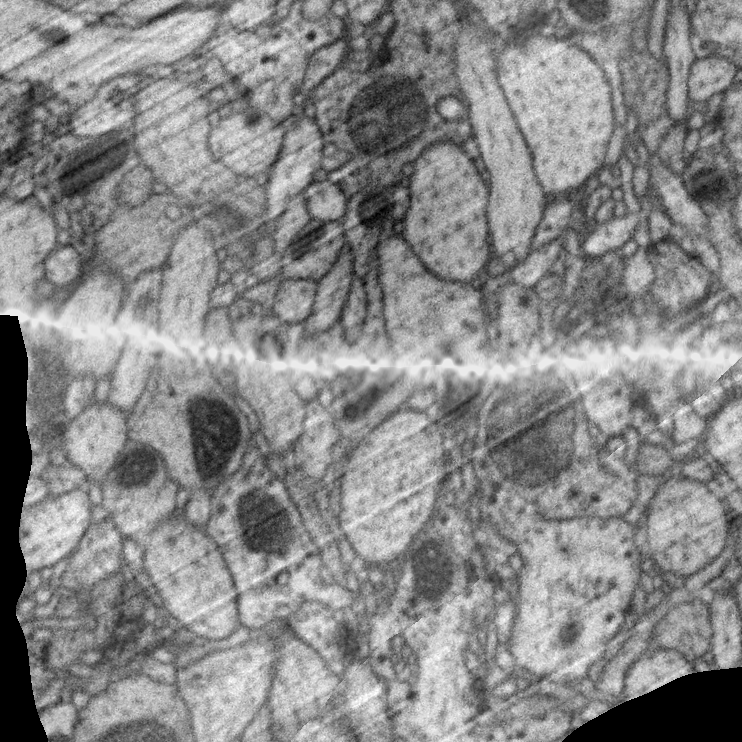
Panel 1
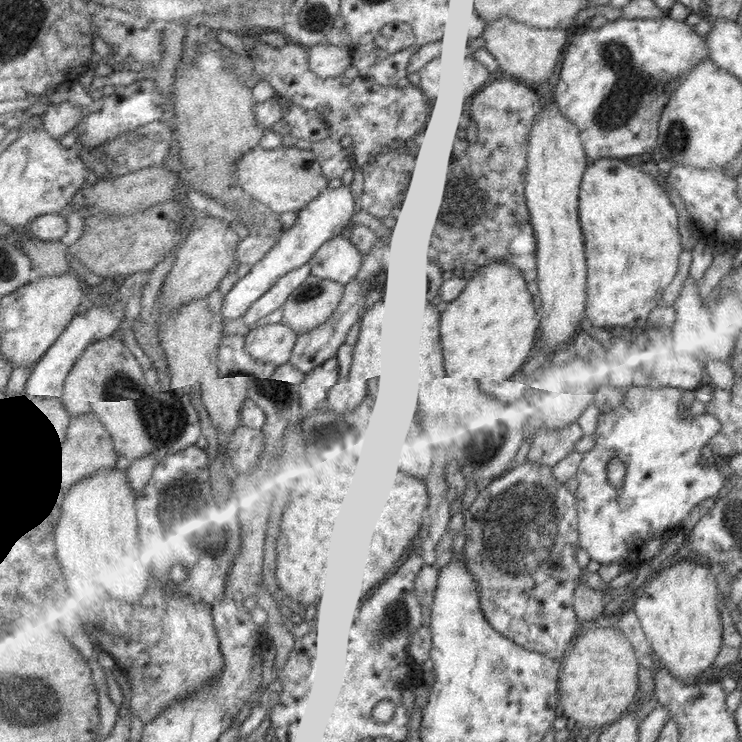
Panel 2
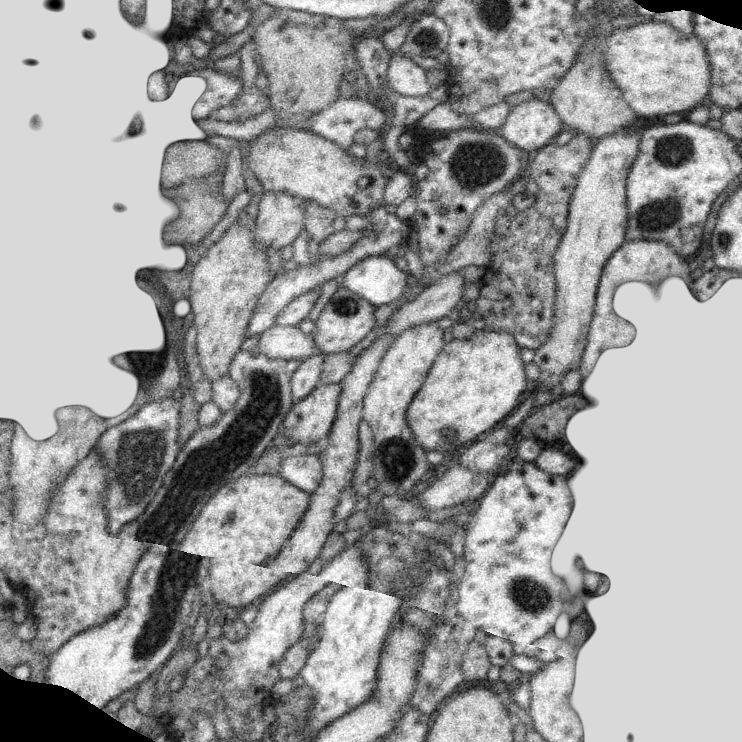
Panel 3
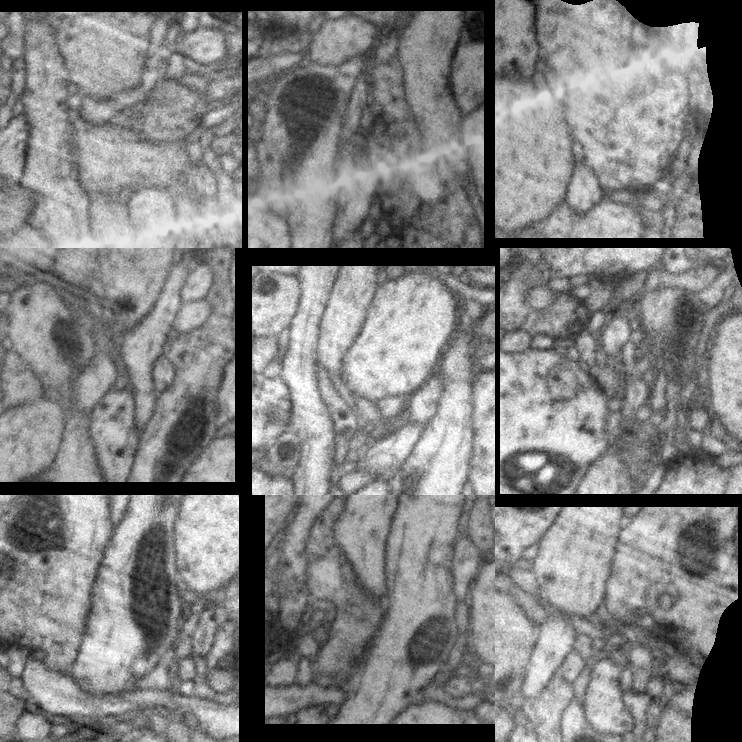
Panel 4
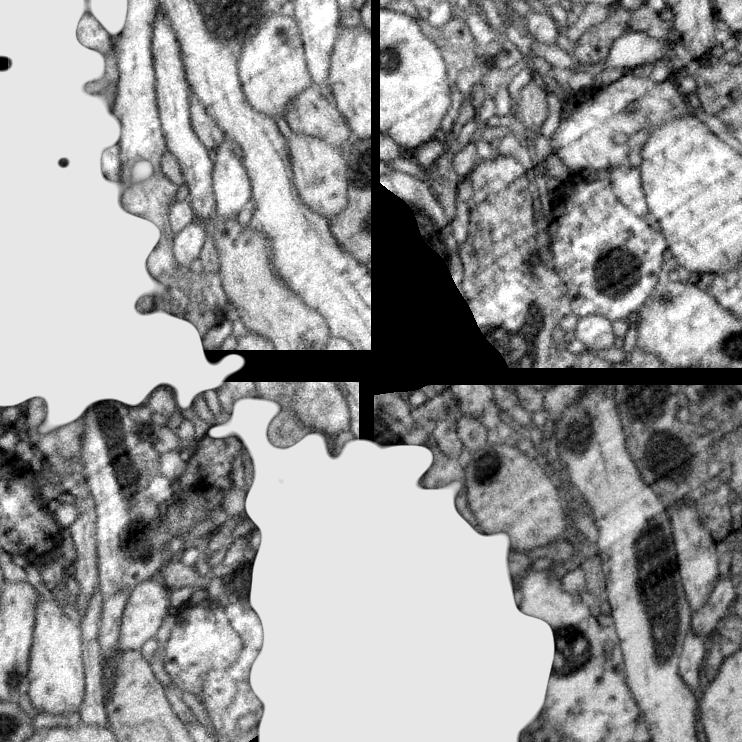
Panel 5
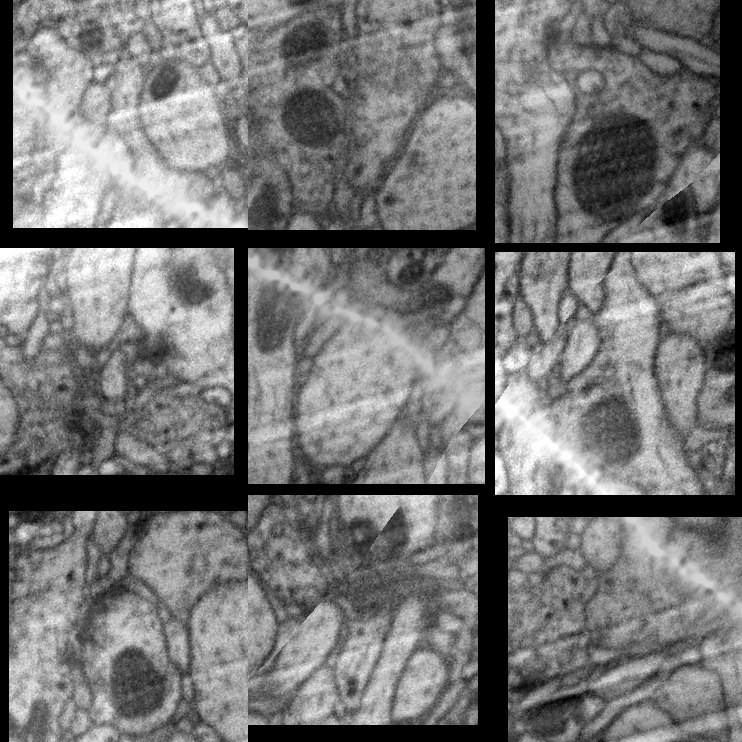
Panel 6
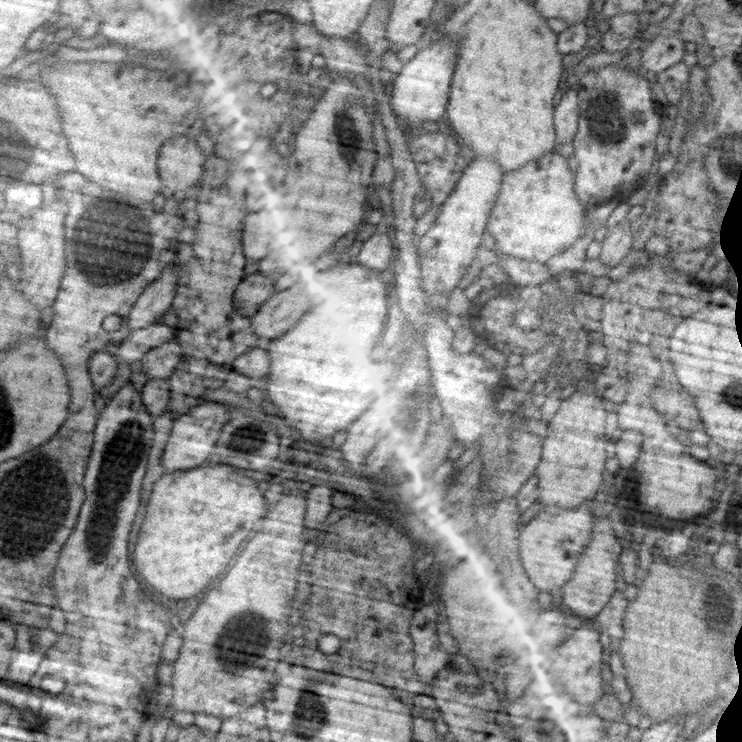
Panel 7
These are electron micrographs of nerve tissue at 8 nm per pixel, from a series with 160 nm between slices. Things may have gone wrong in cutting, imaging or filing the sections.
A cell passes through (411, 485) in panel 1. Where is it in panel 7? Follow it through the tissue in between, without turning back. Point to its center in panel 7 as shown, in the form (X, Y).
(194, 522)

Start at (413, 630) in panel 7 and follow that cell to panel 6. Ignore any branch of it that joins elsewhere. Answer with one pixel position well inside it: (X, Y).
(224, 57)

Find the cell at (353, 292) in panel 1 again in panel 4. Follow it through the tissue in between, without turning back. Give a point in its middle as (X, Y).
(266, 409)

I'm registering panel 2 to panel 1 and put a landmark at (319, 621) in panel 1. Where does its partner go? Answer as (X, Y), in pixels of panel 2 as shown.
(235, 636)

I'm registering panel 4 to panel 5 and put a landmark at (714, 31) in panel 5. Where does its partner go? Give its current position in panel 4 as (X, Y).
(454, 299)

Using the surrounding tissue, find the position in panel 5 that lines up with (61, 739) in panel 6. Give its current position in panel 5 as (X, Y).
(560, 337)

